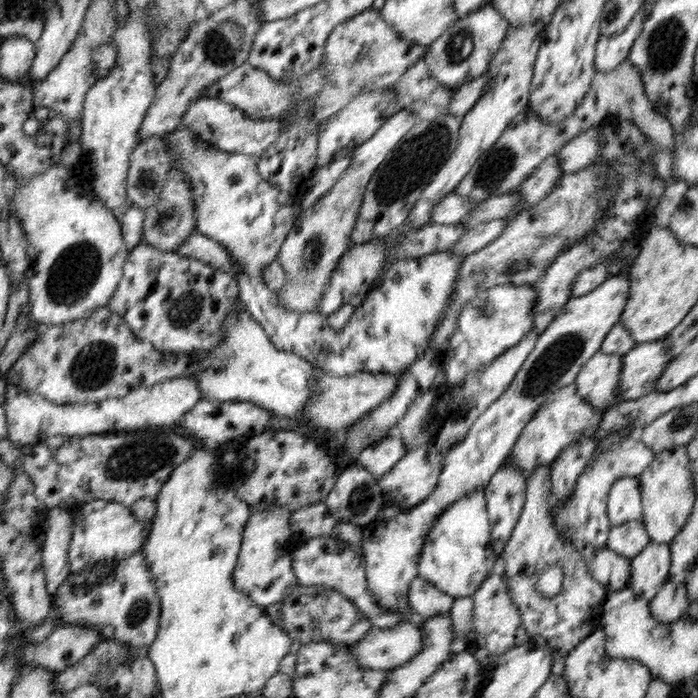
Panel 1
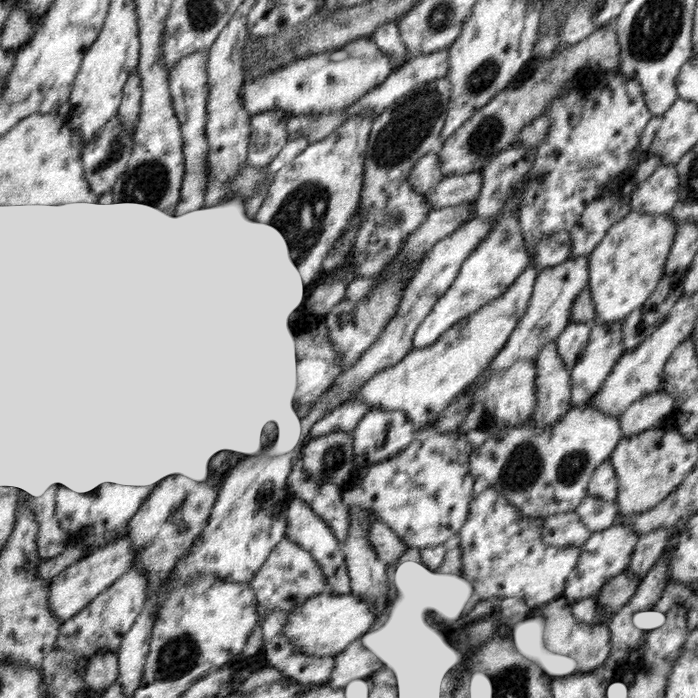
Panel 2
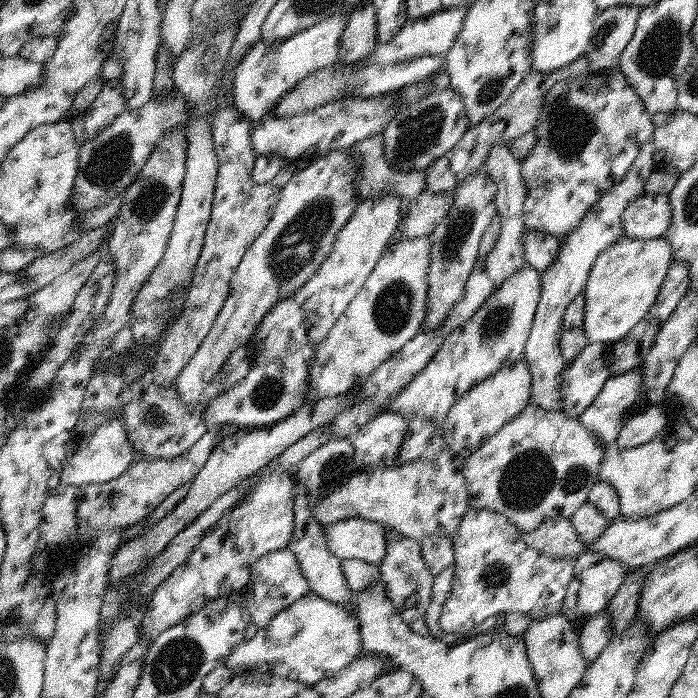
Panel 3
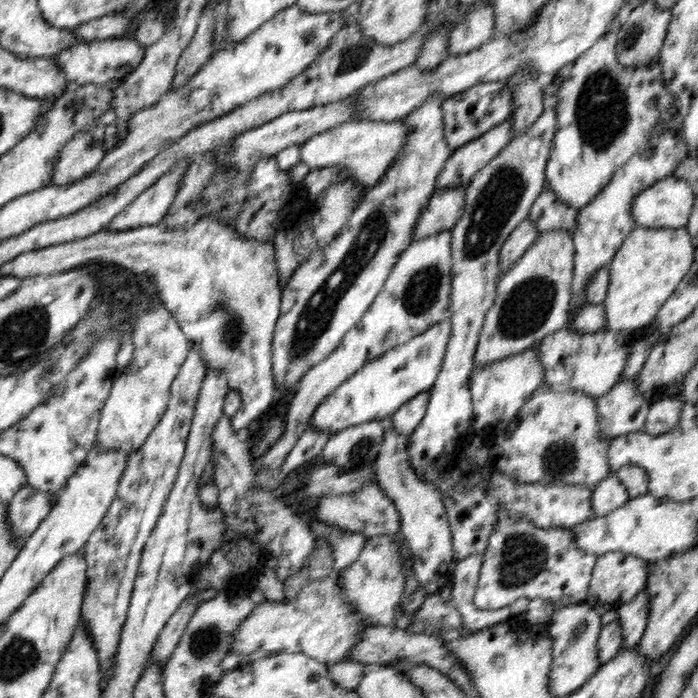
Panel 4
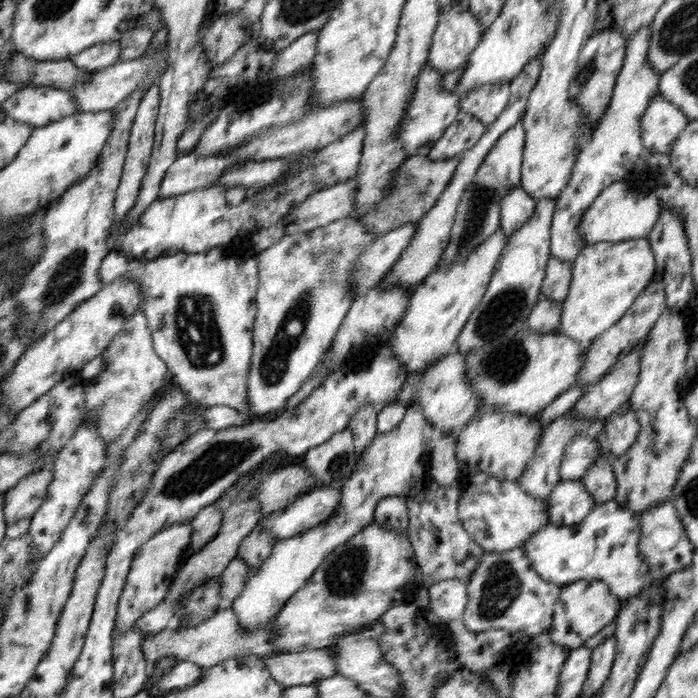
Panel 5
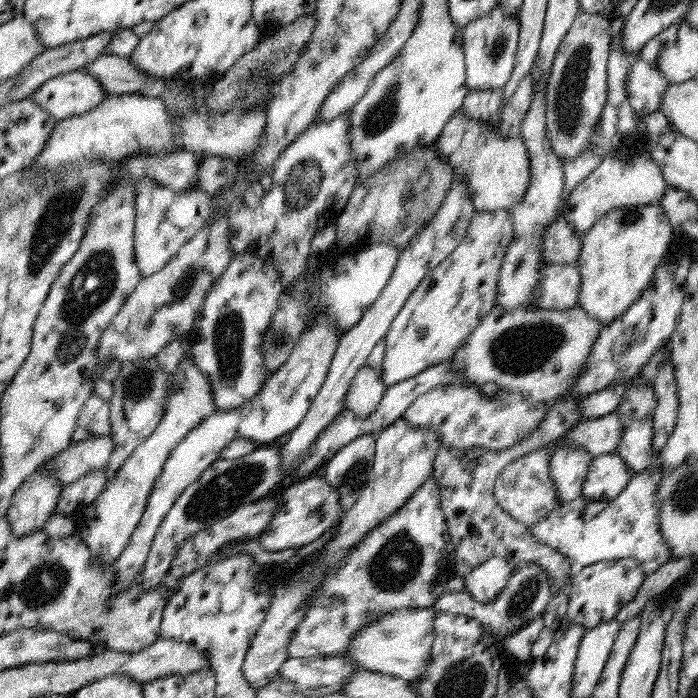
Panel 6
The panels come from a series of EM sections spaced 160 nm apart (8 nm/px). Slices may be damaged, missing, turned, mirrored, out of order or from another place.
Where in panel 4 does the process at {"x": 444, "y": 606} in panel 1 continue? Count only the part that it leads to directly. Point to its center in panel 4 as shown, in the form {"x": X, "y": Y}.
{"x": 371, "y": 511}

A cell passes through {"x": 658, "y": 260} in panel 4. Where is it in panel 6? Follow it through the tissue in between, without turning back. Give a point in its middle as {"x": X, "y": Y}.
{"x": 620, "y": 256}

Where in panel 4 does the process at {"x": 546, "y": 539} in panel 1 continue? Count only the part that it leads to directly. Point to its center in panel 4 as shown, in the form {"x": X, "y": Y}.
{"x": 522, "y": 562}

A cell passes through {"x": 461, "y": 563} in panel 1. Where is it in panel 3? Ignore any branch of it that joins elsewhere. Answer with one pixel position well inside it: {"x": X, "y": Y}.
{"x": 430, "y": 496}

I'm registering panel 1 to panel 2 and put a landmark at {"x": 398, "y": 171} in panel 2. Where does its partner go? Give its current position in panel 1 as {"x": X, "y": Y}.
{"x": 403, "y": 203}

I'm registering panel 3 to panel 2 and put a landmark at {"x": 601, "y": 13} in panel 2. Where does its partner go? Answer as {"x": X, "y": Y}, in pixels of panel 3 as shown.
{"x": 608, "y": 30}

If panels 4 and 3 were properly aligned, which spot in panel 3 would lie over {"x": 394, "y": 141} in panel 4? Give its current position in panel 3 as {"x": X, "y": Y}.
{"x": 359, "y": 158}

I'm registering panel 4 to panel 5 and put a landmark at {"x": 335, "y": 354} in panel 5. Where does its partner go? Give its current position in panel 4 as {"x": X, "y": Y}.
{"x": 360, "y": 338}

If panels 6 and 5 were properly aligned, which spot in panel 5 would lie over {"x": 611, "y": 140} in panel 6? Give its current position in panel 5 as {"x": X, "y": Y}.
{"x": 606, "y": 169}

